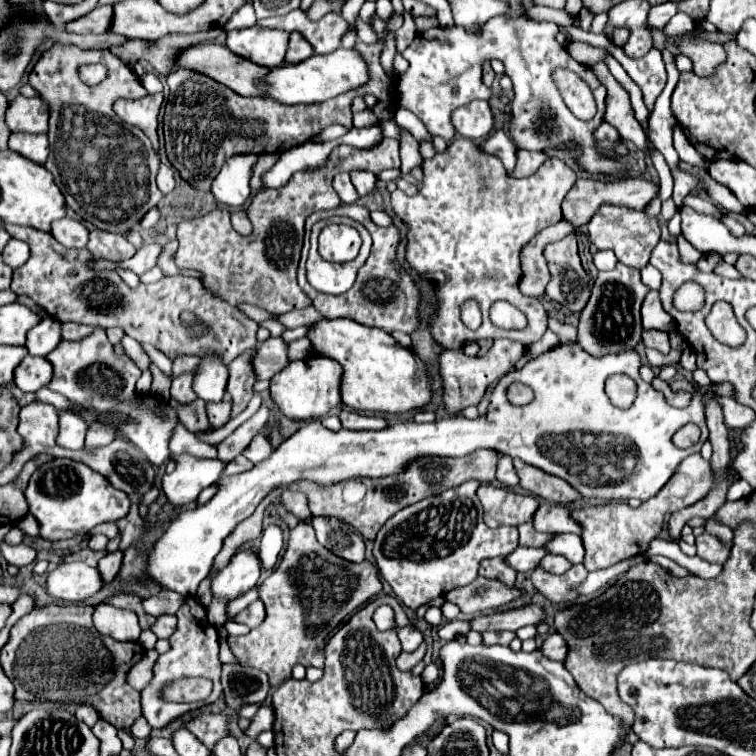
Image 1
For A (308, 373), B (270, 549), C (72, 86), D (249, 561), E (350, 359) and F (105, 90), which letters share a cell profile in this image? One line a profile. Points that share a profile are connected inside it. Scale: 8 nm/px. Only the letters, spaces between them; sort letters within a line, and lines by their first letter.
A
B
C F
D
E

